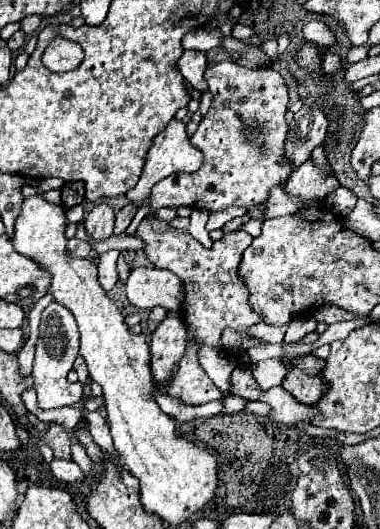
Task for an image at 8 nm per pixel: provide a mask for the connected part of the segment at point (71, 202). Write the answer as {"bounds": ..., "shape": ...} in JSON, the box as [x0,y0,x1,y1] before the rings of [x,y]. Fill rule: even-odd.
{"bounds":[61,181,85,207],"shape":[[[67,181],[61,189],[63,195],[63,207],[75,207],[85,199],[85,185],[83,181]]]}

